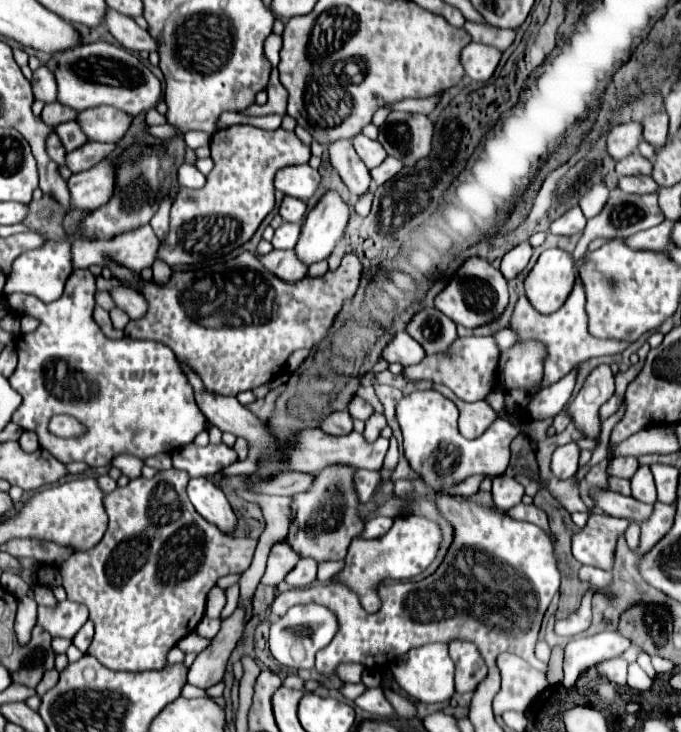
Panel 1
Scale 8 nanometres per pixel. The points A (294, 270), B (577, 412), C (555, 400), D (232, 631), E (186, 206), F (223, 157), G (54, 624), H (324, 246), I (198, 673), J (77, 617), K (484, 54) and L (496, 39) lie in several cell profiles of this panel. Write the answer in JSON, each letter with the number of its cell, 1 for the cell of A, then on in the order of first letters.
{"A":1,"B":2,"C":3,"D":4,"E":5,"F":5,"G":6,"H":7,"I":4,"J":6,"K":8,"L":9}

